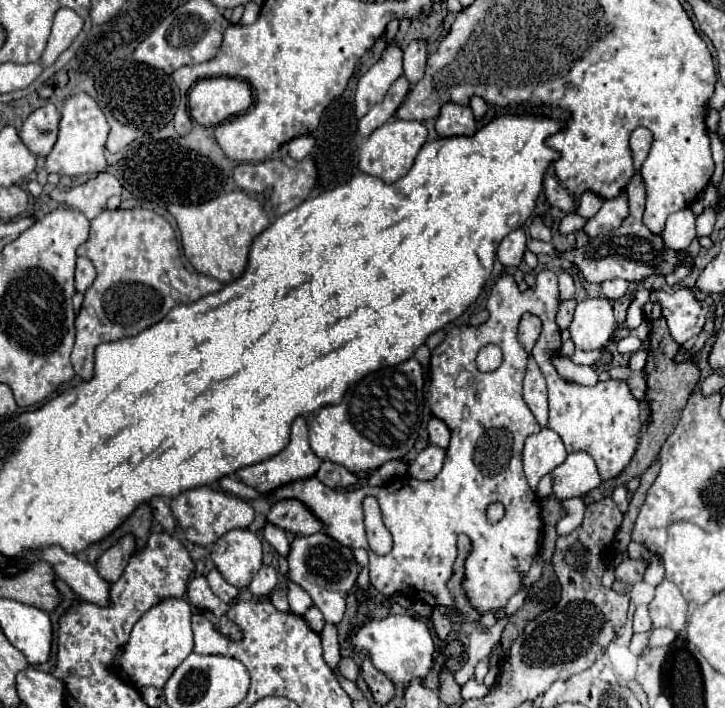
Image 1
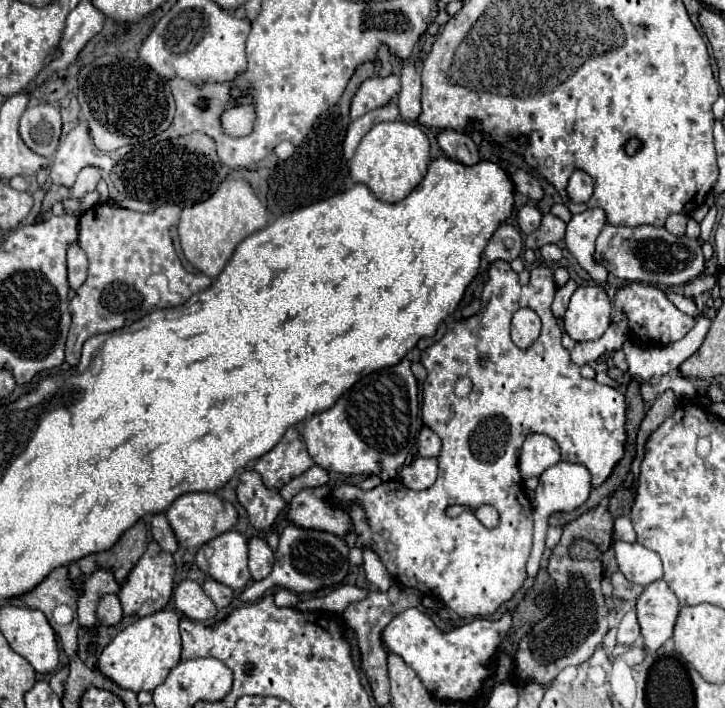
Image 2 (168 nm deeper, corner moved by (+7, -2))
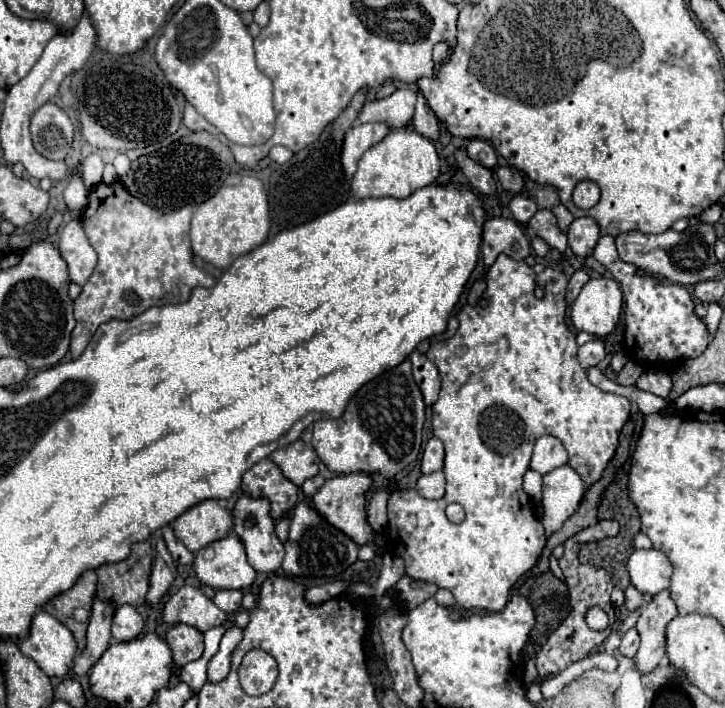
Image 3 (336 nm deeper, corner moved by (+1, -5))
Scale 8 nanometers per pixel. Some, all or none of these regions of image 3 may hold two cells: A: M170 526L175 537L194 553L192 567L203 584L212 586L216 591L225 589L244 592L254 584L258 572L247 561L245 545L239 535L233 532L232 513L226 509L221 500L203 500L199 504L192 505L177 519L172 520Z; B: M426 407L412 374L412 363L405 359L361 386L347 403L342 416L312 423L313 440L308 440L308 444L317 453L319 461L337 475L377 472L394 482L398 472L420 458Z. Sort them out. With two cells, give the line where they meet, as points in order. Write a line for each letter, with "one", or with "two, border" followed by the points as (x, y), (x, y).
A: two, border (232, 532), (220, 539), (211, 541), (194, 553)
B: one

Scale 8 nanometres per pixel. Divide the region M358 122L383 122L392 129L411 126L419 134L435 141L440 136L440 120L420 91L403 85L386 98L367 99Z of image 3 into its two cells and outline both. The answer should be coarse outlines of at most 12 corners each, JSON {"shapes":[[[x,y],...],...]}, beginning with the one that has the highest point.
{"shapes":[[[403,85],[367,99],[358,122],[409,126],[416,91]],[[417,90],[411,128],[435,141],[440,120]]]}

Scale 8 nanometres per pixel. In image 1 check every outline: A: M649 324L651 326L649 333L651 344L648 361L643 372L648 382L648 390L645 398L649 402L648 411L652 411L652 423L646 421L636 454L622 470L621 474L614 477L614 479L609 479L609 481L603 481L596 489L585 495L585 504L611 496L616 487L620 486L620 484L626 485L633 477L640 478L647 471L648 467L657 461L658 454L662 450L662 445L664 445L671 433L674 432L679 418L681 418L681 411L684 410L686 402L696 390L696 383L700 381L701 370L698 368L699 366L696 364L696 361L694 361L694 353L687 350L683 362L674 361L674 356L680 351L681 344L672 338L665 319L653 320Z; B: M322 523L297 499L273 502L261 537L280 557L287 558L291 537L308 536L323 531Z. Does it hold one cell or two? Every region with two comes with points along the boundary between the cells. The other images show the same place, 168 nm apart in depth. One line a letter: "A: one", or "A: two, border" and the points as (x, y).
A: one
B: two, border (266, 524), (270, 522), (275, 526), (279, 526), (290, 537)

